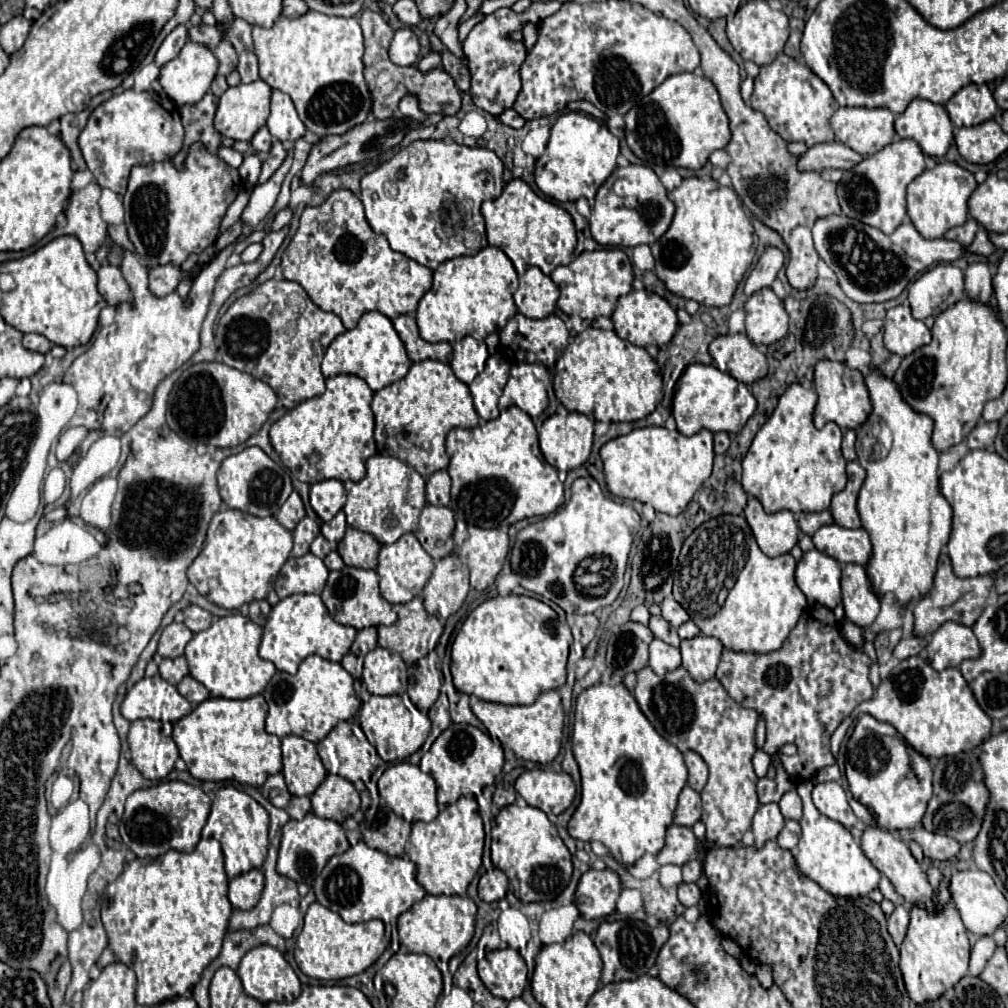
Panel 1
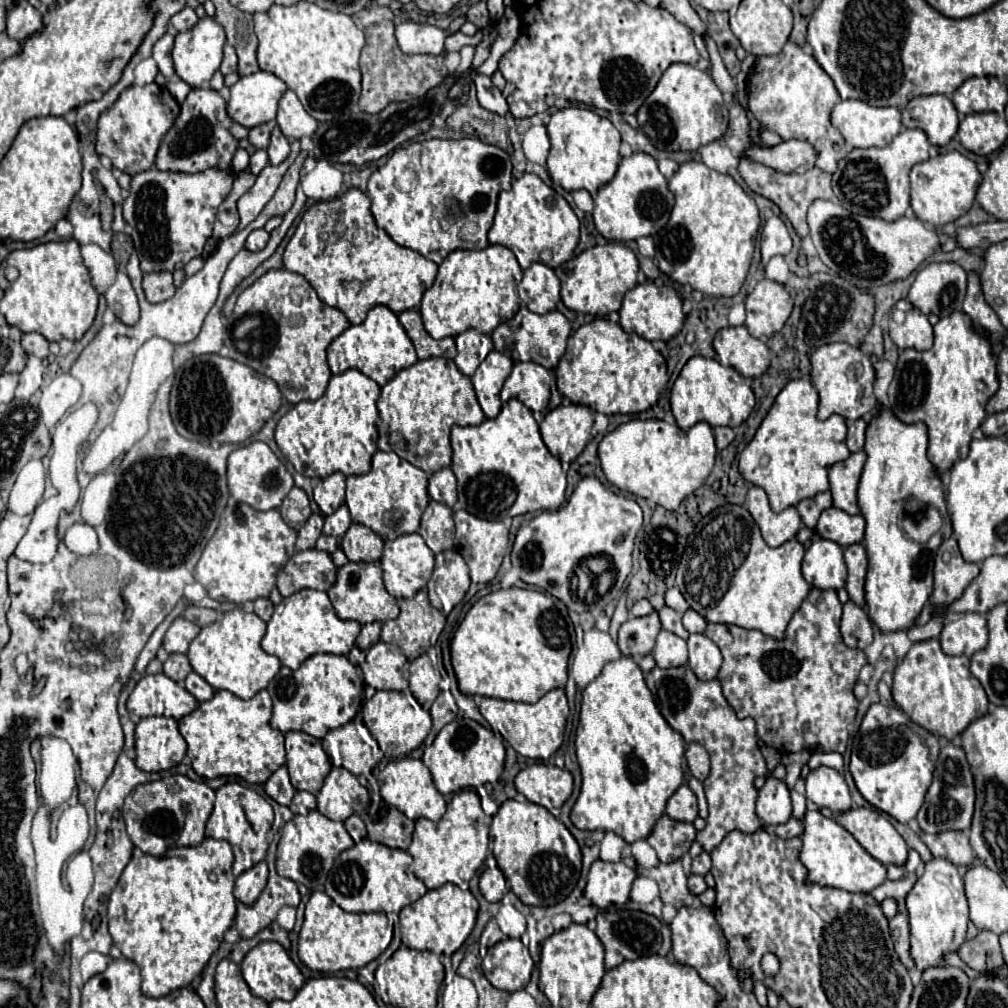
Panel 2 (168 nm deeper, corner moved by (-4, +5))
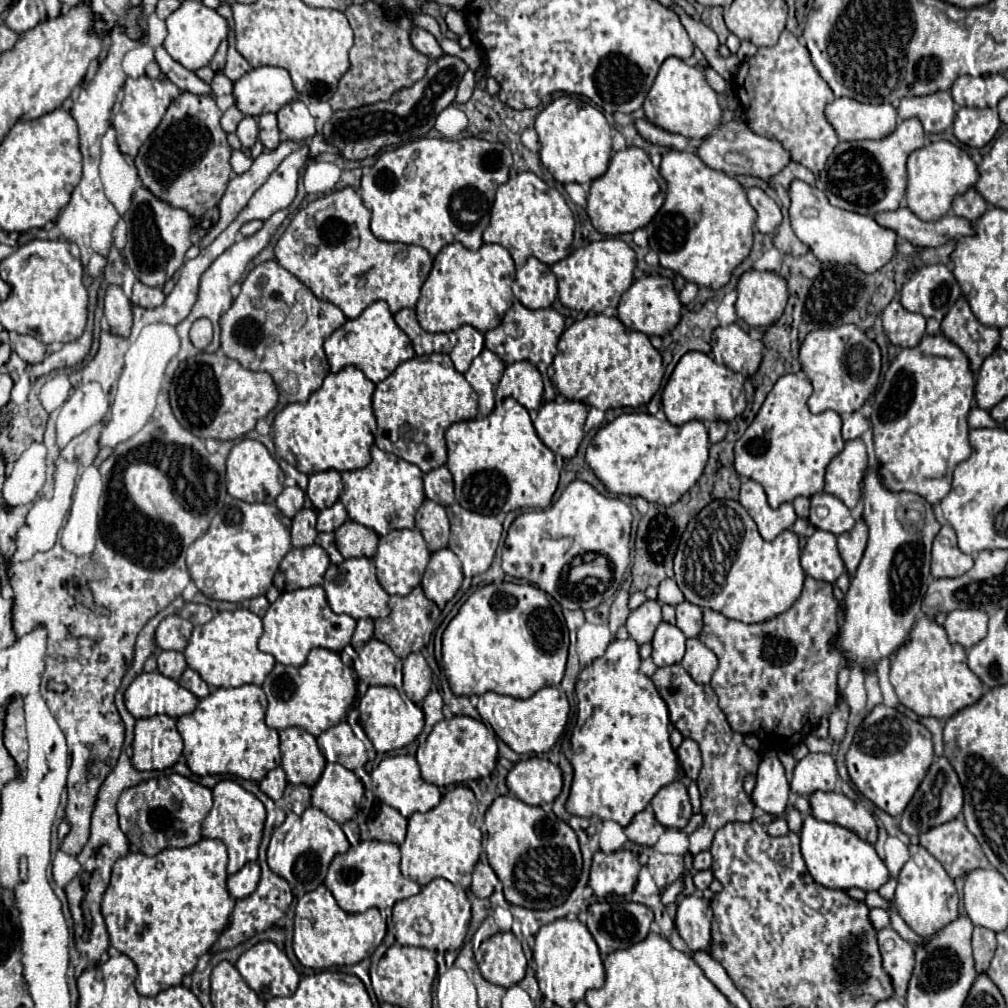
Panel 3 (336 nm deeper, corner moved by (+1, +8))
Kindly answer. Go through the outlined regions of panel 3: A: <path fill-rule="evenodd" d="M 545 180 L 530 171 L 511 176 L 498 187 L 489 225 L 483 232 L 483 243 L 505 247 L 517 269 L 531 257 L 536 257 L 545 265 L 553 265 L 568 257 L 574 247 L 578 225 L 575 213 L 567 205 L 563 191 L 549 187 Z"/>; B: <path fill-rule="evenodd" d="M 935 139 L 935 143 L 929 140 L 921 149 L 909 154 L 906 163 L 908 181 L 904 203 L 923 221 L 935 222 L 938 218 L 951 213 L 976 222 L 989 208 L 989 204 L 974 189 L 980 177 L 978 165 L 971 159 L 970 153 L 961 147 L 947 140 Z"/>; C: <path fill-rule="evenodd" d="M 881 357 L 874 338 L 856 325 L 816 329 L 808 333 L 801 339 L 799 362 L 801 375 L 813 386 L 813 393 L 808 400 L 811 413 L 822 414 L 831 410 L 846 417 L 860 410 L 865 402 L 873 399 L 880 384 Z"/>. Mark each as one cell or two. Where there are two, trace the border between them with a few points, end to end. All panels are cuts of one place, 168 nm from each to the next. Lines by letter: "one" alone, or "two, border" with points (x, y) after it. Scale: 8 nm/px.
A: one
B: two, border (973, 188), (967, 189), (953, 199), (951, 212)
C: one

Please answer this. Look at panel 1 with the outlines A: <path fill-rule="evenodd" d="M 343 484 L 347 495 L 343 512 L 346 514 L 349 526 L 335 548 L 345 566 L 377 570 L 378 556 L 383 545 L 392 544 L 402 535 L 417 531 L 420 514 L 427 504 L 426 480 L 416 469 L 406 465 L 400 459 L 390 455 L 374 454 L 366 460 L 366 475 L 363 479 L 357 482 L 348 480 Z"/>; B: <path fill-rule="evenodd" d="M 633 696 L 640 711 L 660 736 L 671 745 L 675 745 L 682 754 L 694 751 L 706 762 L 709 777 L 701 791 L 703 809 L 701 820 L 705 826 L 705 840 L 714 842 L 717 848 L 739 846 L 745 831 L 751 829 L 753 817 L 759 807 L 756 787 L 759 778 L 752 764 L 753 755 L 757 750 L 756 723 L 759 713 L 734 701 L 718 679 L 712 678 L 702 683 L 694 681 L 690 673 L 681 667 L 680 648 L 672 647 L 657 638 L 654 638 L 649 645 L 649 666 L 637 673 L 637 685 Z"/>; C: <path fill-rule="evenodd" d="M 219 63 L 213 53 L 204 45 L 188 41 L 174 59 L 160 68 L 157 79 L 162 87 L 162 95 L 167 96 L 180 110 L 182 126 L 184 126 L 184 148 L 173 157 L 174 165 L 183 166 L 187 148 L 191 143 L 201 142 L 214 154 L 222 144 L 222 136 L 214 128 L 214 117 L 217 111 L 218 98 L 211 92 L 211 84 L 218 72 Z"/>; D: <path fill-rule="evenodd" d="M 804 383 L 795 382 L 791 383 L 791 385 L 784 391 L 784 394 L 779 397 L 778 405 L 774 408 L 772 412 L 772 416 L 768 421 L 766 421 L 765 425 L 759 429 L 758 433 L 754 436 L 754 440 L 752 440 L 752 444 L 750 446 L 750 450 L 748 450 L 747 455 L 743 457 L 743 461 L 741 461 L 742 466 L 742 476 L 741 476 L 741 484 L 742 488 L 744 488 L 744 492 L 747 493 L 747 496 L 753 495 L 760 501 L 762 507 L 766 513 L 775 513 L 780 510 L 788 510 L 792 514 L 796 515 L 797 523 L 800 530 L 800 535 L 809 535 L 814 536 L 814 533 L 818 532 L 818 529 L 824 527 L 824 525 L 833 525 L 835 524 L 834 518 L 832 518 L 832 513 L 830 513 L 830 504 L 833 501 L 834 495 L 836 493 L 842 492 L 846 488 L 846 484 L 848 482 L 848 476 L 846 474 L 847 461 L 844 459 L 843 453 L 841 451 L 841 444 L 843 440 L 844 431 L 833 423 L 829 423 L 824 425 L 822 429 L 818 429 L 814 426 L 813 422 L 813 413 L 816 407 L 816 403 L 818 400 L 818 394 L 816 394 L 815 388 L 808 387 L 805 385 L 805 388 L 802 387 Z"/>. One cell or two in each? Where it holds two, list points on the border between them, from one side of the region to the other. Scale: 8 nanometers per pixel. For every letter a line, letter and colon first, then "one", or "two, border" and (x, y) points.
A: two, border (349, 526), (369, 532), (382, 545)
B: two, border (648, 666), (658, 674), (663, 674), (680, 666)
C: two, border (210, 90), (196, 102), (178, 107)
D: two, border (828, 510), (800, 512), (796, 515)

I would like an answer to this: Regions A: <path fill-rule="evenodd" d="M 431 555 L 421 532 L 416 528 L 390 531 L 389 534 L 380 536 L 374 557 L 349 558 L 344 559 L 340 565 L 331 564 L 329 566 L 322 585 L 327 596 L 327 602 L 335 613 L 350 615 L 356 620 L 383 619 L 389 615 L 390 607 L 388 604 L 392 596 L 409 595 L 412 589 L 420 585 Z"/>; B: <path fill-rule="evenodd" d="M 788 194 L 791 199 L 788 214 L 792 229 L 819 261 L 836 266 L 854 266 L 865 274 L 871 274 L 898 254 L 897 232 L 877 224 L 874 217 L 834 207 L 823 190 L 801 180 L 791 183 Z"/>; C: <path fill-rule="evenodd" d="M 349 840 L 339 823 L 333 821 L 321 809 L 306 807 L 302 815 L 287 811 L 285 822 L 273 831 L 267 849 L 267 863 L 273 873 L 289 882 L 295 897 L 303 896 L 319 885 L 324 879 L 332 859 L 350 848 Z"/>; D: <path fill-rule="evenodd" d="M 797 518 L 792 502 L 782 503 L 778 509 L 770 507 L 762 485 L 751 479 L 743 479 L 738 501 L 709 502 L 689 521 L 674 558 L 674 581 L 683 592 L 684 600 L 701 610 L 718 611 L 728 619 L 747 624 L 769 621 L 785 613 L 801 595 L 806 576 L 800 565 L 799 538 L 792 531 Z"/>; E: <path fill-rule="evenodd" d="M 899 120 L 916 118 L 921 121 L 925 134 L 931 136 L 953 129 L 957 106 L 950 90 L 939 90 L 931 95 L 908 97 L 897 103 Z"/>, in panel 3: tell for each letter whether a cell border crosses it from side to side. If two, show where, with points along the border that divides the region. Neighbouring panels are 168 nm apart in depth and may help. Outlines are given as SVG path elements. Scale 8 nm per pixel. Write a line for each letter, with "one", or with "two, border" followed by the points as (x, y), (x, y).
A: two, border (372, 558), (375, 576), (379, 584), (391, 596)
B: one
C: one
D: two, border (738, 499), (752, 518), (758, 532), (766, 540), (771, 540), (787, 528), (791, 530)
E: one

